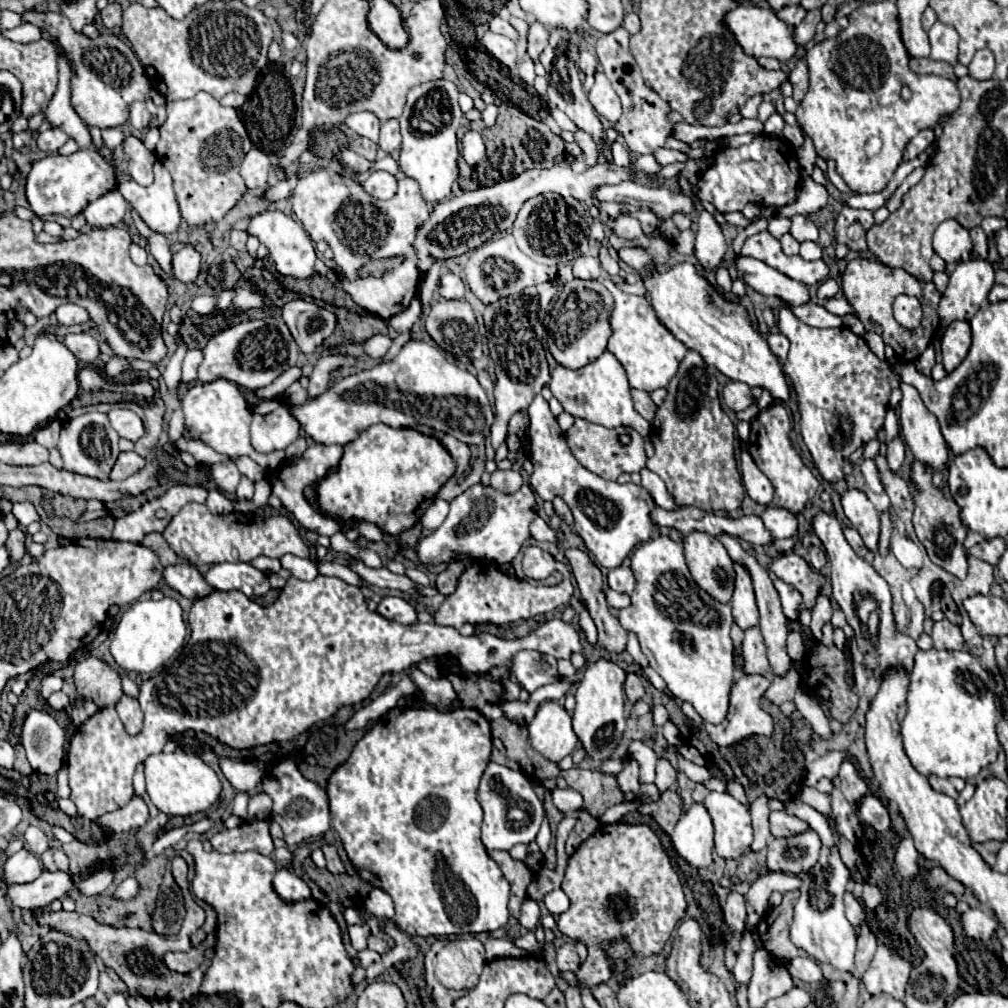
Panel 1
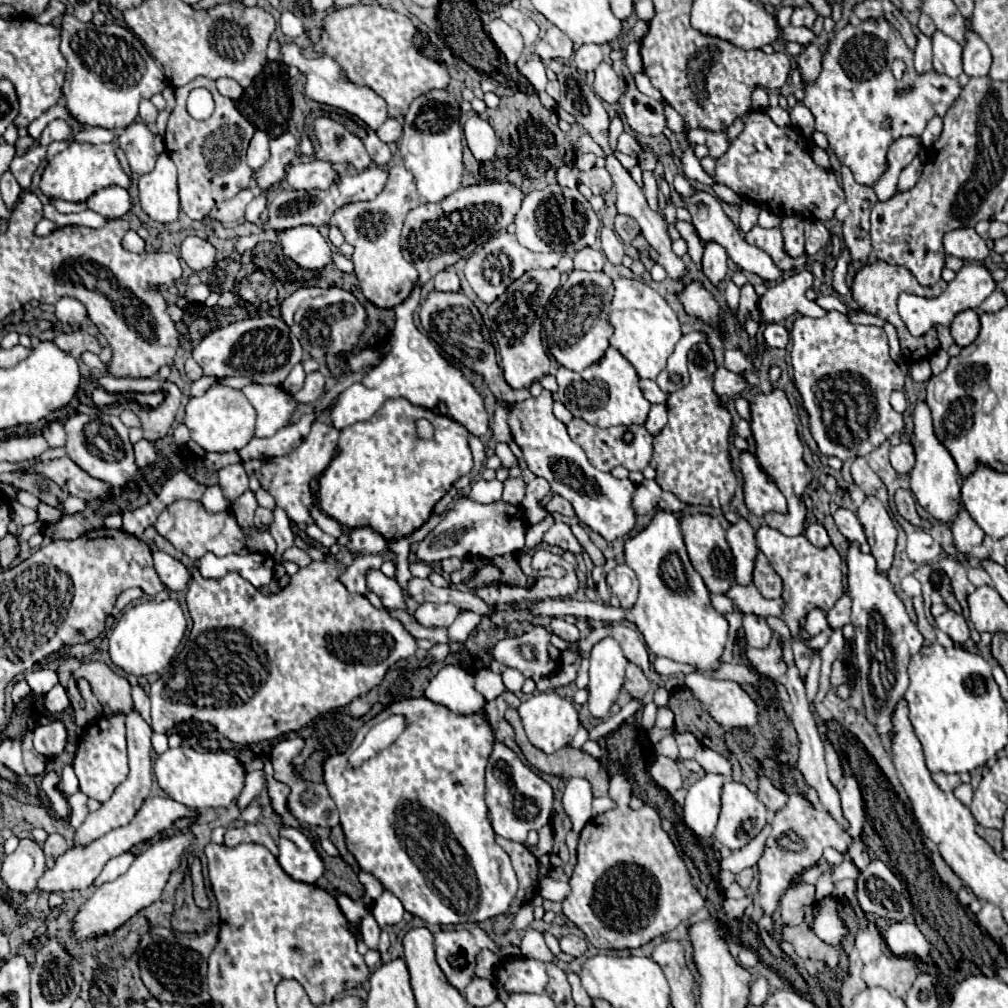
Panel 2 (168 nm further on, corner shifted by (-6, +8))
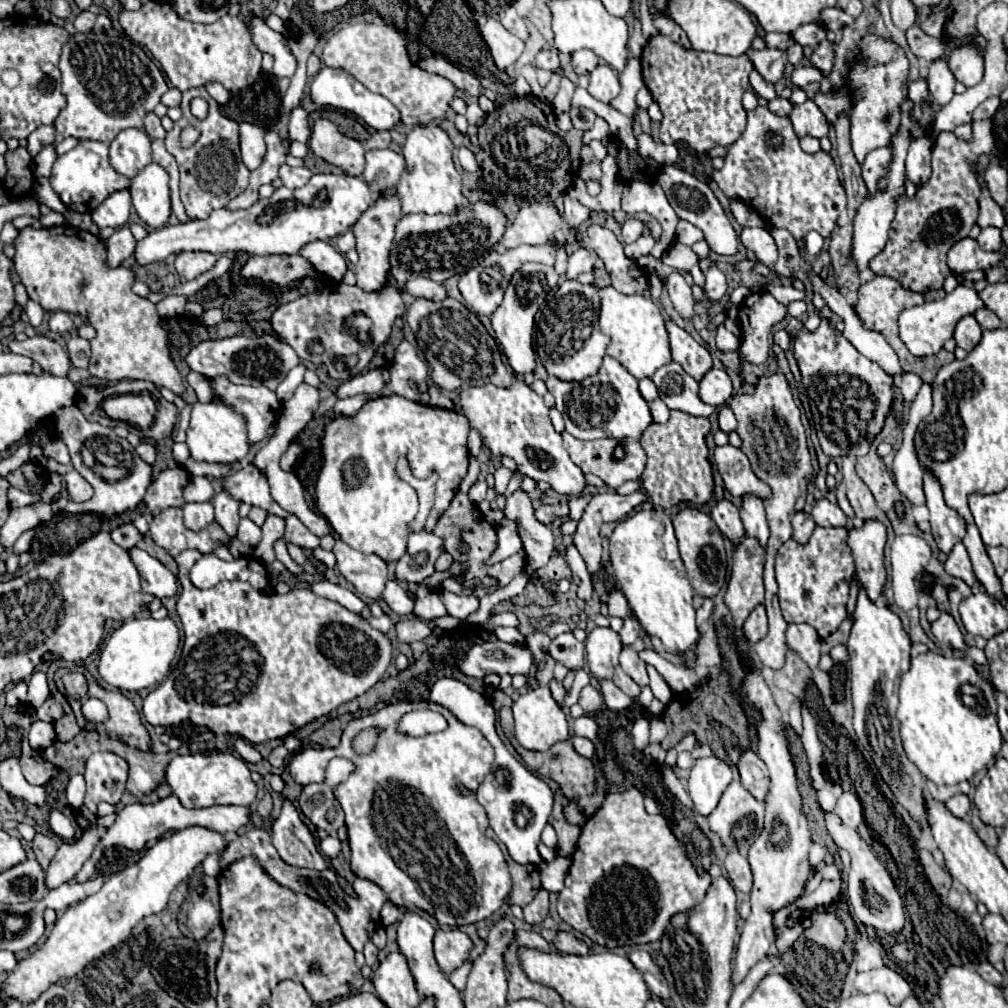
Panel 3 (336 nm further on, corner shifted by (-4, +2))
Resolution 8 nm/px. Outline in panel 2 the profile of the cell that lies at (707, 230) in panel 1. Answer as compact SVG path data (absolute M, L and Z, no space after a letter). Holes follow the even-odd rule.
M713 241L705 243L703 273L713 285L719 285L727 277L727 253L721 245L717 245Z

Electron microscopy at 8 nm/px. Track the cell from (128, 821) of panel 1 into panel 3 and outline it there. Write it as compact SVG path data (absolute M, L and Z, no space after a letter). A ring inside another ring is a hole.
M95 823L93 827L85 829L81 837L61 843L57 855L53 857L53 861L47 869L47 877L45 877L47 889L55 889L67 881L71 881L71 877L75 877L75 873L79 873L79 869L83 867L87 857L91 857L93 847L99 843L99 839L105 833L107 833L107 829L99 823Z

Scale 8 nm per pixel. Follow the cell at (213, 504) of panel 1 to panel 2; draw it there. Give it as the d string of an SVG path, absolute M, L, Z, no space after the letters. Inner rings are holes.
M215 485L215 487L207 487L205 495L199 499L199 503L205 507L205 511L209 513L219 513L219 511L227 511L229 503L223 497L223 491Z

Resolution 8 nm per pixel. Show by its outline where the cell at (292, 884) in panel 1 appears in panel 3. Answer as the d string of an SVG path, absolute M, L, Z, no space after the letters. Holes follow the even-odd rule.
M283 801L281 815L273 823L273 845L281 859L299 869L327 869L323 855L317 851L313 835L301 821L291 801Z

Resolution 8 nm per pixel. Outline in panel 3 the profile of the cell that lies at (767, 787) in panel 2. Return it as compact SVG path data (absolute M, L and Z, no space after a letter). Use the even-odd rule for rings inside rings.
M745 751L741 755L741 761L737 765L739 775L741 775L741 783L743 787L759 801L765 803L765 797L769 793L769 773L767 773L767 765L763 765L763 761L753 753L753 751Z

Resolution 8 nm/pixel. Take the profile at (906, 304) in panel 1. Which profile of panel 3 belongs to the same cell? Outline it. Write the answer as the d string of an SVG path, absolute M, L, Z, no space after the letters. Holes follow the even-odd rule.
M959 283L955 287L955 291L947 293L939 301L929 301L929 303L923 303L923 305L903 309L901 315L899 315L899 337L913 355L917 355L917 357L935 355L943 347L943 343L953 337L953 329L955 329L957 321L965 315L975 313L979 307L983 307L979 293L973 287Z

